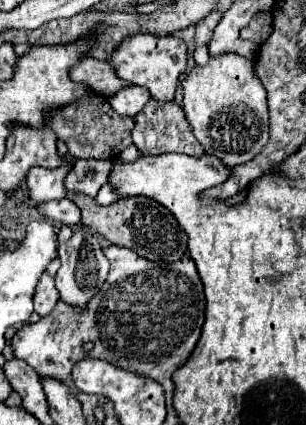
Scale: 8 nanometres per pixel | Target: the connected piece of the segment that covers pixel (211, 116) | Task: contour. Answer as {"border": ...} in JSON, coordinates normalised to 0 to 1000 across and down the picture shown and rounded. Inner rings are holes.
{"border":[[[775,125],[690,134],[670,158],[624,162],[598,191],[598,256],[670,360],[709,369],[742,398],[820,379],[879,327],[873,219],[833,181],[827,148]]]}

